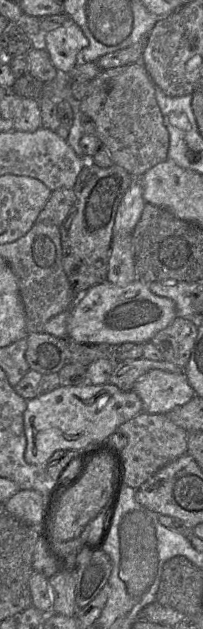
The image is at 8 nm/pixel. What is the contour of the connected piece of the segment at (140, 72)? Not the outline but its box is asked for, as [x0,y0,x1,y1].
[80,62,169,177]

